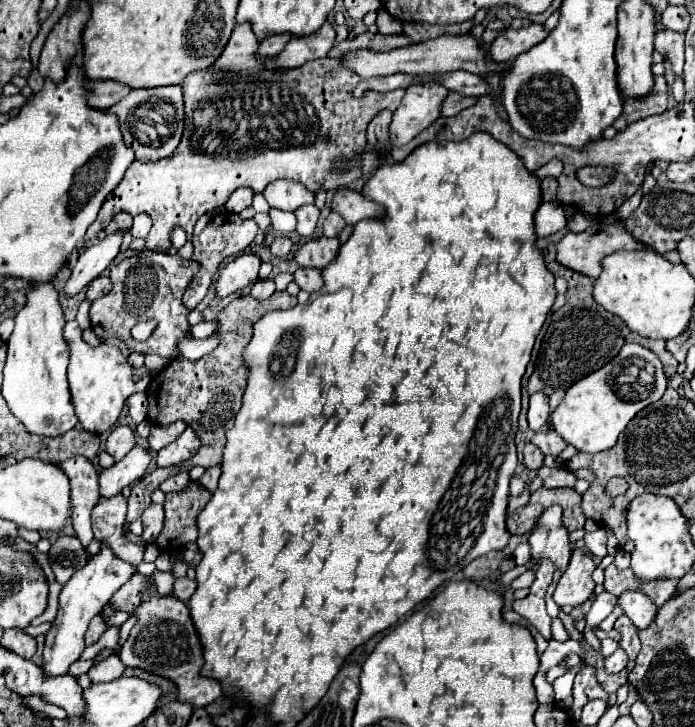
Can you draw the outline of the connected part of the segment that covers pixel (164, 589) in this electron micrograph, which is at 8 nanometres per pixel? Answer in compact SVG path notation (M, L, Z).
M156 570L153 573L154 580L156 581L156 587L161 595L173 595L173 584L175 581L174 576L170 571L163 572Z

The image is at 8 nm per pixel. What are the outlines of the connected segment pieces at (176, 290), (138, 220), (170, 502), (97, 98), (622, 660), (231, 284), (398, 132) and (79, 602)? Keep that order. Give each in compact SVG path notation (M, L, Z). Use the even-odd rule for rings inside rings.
M144 249L138 255L132 255L128 259L122 259L118 265L110 269L110 281L112 289L108 295L100 297L90 307L90 327L104 343L110 337L118 337L126 343L130 351L142 353L142 355L160 355L168 359L178 357L178 341L184 337L192 337L186 305L182 303L182 295L190 281L198 275L200 265L196 261L180 259L178 255L168 255L152 249ZM140 321L156 321L154 333L146 341L134 341L132 339L132 327Z
M140 213L140 215L133 217L130 233L132 233L132 237L146 237L150 227L152 227L152 219L146 213Z
M192 481L184 491L166 495L166 521L156 539L156 545L164 551L176 551L188 543L196 543L198 525L196 519L204 505L210 501L210 493Z
M90 81L88 87L92 89L90 105L96 109L108 109L130 93L130 87L118 81Z
M616 649L610 657L604 659L604 665L606 665L606 673L620 673L628 665L628 657L622 649Z
M254 253L238 255L220 271L220 277L216 281L216 293L220 297L226 297L248 285L254 285L254 281L258 281L260 265L262 265L262 261Z
M410 85L402 97L402 103L394 111L390 123L390 151L394 147L408 145L422 129L440 117L442 97L448 93L442 85Z
M104 543L96 555L88 559L88 563L76 571L70 581L62 587L60 593L60 609L54 621L54 627L46 633L46 647L44 647L44 669L46 675L62 675L68 667L80 657L84 651L84 631L94 615L102 613L102 607L112 599L112 595L130 579L134 573L134 565L118 559L112 549Z

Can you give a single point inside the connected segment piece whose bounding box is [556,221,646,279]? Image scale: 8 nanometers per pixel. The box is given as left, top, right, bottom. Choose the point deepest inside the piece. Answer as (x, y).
(584, 252)

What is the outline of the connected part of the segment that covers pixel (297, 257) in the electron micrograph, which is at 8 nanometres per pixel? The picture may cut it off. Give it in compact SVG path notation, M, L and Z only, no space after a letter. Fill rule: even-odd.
M318 237L312 239L308 243L304 243L296 253L294 253L294 261L300 267L316 267L316 269L324 269L338 253L340 241L334 237Z

